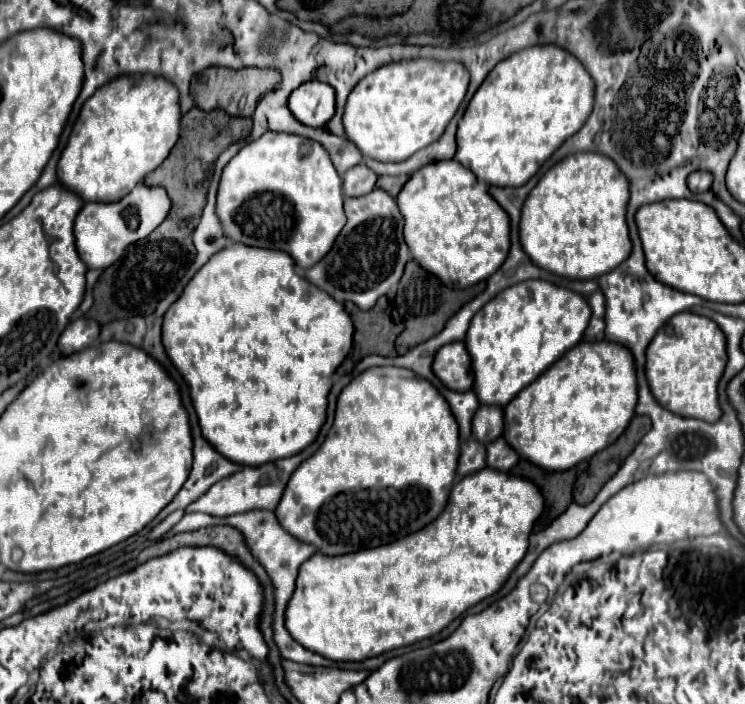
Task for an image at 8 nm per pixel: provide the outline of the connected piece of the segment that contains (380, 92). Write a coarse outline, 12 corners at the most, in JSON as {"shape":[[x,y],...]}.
{"shape":[[408,59],[364,77],[344,129],[364,157],[438,141],[466,97],[462,63]]}

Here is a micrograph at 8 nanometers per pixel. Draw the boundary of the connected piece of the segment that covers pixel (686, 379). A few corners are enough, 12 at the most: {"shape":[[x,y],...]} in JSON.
{"shape":[[682,311],[652,339],[646,377],[662,407],[720,419],[722,329]]}

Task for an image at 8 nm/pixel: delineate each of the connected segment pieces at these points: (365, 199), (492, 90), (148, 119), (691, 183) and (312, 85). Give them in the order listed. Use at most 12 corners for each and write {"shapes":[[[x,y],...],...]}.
{"shapes":[[[384,189],[346,197],[346,227],[304,277],[372,309],[410,249]],[[550,43],[492,69],[454,159],[520,187],[586,123],[594,79]],[[124,75],[84,105],[58,179],[114,203],[180,137],[164,77]],[[694,171],[688,177],[692,193],[704,193],[712,187],[710,171]],[[308,81],[290,95],[294,117],[326,127],[336,113],[328,83]]]}

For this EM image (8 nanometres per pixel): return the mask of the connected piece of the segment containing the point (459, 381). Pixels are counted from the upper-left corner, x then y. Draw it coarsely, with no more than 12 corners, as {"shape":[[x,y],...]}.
{"shape":[[464,341],[436,353],[434,373],[454,391],[474,385]]}

